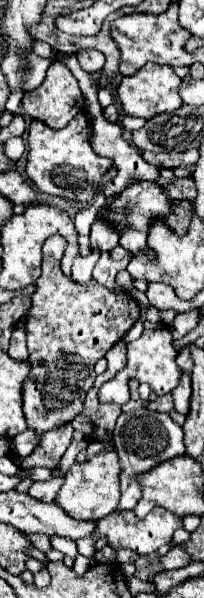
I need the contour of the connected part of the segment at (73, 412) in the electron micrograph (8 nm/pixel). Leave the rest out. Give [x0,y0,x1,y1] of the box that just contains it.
[22,235,140,435]

